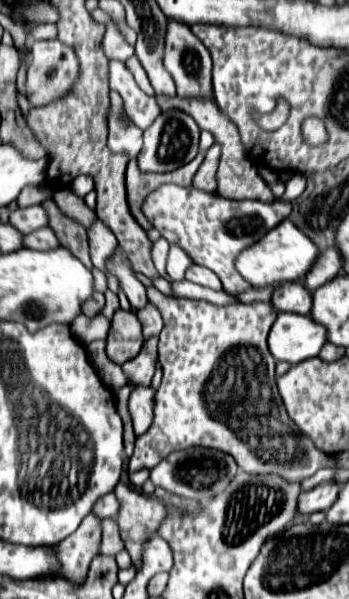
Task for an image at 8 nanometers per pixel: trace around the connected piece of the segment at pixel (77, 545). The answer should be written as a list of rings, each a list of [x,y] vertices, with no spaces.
[[[90,513],[80,523],[78,531],[74,531],[70,539],[58,543],[58,547],[62,547],[62,563],[66,563],[62,575],[78,575],[78,581],[82,583],[92,557],[100,553],[100,519]]]

